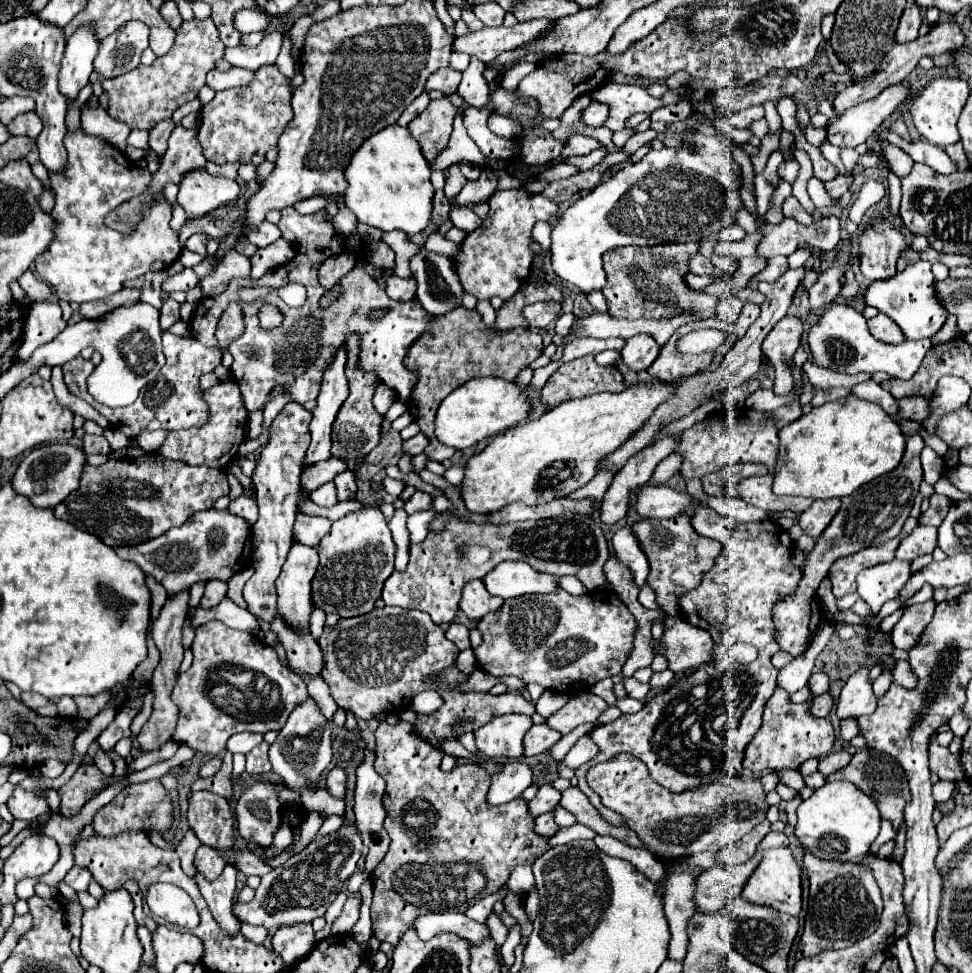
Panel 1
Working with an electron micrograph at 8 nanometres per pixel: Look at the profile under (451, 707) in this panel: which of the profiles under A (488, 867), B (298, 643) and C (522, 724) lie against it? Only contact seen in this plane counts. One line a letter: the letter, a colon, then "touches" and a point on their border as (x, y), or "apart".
A: touches (425, 740)
B: apart
C: touches (502, 714)

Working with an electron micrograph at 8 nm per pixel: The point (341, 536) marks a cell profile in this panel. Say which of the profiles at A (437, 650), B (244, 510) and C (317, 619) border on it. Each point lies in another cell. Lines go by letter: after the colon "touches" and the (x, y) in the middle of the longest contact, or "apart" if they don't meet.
A: touches (359, 614)
B: apart
C: touches (322, 608)

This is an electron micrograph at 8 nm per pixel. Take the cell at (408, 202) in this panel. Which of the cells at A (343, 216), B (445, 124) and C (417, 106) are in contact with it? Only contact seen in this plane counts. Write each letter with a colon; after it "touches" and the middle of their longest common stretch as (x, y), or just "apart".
A: touches (350, 210)
B: touches (419, 145)
C: touches (401, 126)

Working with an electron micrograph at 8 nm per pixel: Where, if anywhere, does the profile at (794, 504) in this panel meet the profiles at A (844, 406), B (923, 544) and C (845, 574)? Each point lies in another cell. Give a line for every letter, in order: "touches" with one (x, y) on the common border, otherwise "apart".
A: touches (786, 495)
B: apart
C: apart

